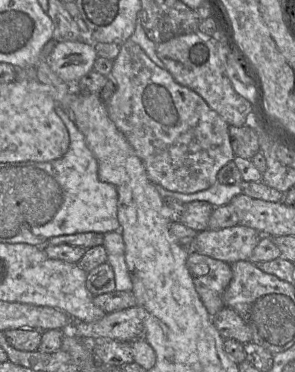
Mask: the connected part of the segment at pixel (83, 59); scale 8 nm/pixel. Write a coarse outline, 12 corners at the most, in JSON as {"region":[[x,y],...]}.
{"region":[[57,42],[49,65],[64,82],[78,84],[93,69],[95,47]]}

